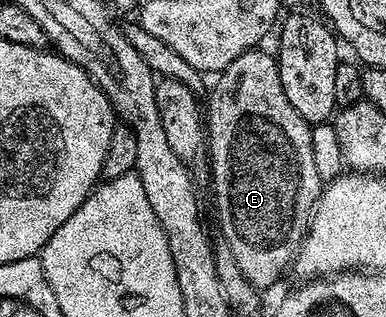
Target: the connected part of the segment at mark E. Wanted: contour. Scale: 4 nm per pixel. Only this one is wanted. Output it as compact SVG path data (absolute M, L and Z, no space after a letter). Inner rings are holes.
M249 50L242 53L238 58L230 62L228 68L219 73L216 85L212 84L210 95L206 100L206 139L210 153L210 188L216 191L216 216L220 219L219 235L226 241L238 262L242 274L257 290L272 288L284 276L284 271L293 267L296 253L300 251L300 244L304 235L308 232L308 226L312 219L312 210L320 198L322 182L318 178L318 170L314 167L314 146L312 145L312 130L310 125L303 120L290 106L290 98L286 98L286 90L282 90L282 78L280 77L280 66L275 55L261 50Z

